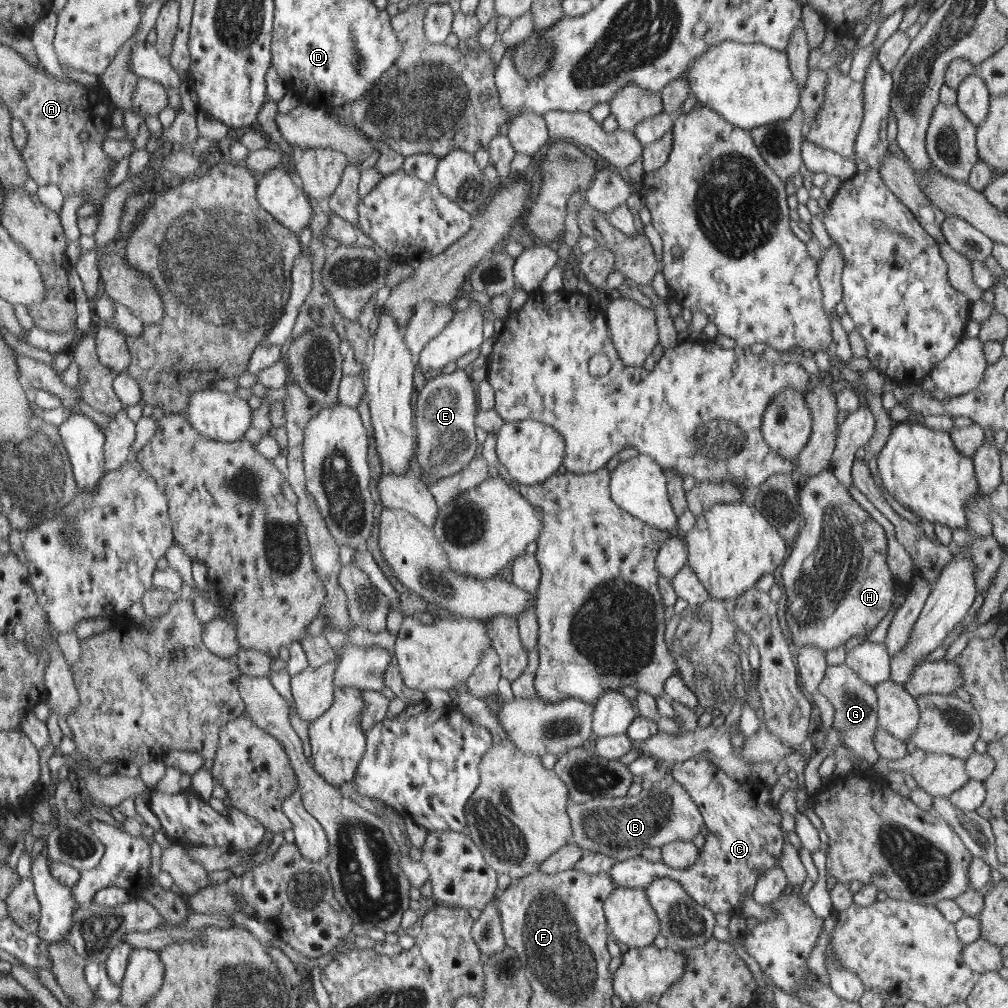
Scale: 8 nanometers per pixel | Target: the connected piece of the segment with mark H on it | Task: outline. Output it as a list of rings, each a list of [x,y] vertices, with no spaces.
[[[829,469],[808,478],[799,488],[797,500],[802,514],[801,527],[779,570],[781,590],[785,591],[787,630],[791,632],[795,648],[811,645],[824,650],[835,648],[852,636],[867,635],[892,606],[890,600],[895,584],[886,564],[885,535],[876,520],[863,510]]]

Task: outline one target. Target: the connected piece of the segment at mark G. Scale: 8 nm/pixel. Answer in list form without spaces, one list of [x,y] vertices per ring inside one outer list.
[[[845,663],[837,666],[826,666],[823,678],[819,681],[817,690],[827,699],[833,708],[832,728],[838,730],[840,742],[846,748],[853,750],[869,765],[875,764],[878,752],[874,749],[872,738],[878,727],[876,694],[873,687],[863,682]]]

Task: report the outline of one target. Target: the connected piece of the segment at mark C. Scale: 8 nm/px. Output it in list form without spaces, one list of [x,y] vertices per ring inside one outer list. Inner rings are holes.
[[[702,752],[694,754],[687,761],[675,763],[671,767],[670,777],[687,792],[691,802],[699,810],[705,825],[707,834],[704,838],[704,845],[697,852],[697,860],[689,868],[681,869],[669,868],[662,861],[649,862],[641,856],[616,861],[608,870],[615,883],[615,888],[644,888],[655,877],[665,874],[672,881],[677,881],[696,904],[707,908],[711,913],[721,912],[729,919],[733,914],[743,914],[740,903],[741,894],[743,892],[751,892],[750,894],[752,894],[759,873],[771,867],[779,867],[778,858],[781,856],[783,844],[785,844],[786,836],[783,835],[779,827],[781,812],[779,812],[778,806],[773,805],[769,788],[755,783],[749,778],[745,782],[736,782],[704,758]]]

